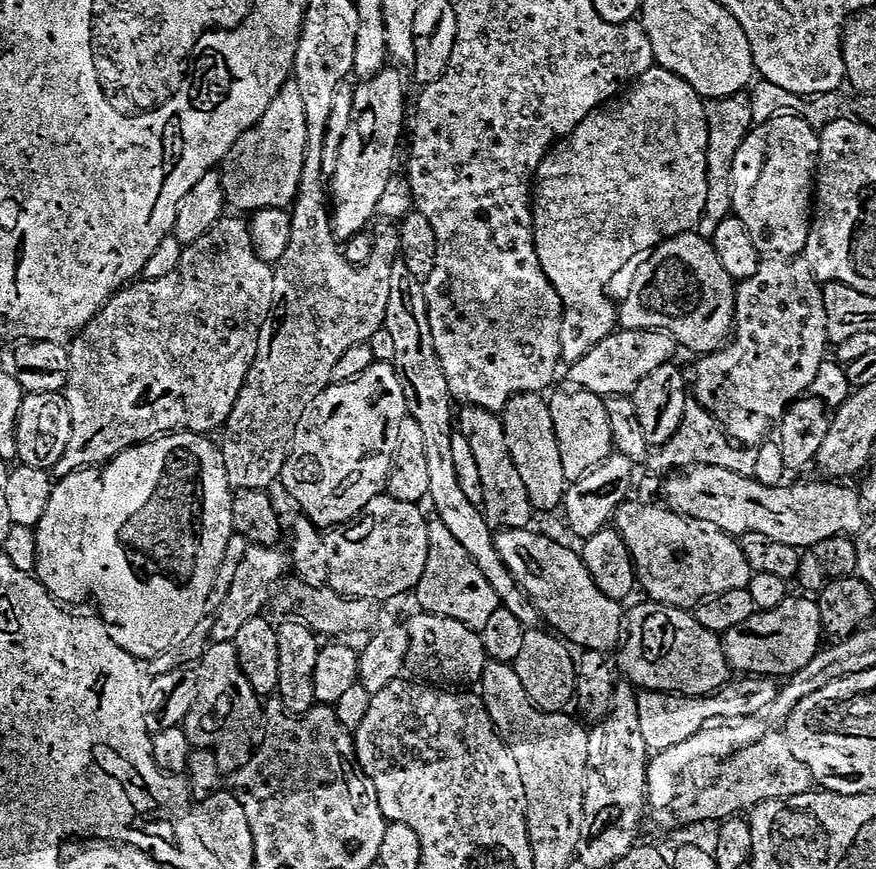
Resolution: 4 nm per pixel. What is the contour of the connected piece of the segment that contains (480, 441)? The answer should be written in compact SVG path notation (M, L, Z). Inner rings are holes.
M471 406L461 407L458 412L458 432L468 439L468 448L472 451L472 460L476 463L476 472L480 475L480 484L484 487L486 494L482 501L482 512L489 525L497 529L525 528L532 523L534 509L527 494L527 488L523 485L522 477L515 469L514 458L511 457L510 450L507 448L506 434L504 433L503 419L497 413L488 412L485 408L473 408Z

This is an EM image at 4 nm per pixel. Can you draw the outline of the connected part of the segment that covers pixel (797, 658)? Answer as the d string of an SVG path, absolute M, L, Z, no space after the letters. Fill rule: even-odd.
M792 594L774 610L758 610L745 624L725 633L725 657L742 674L789 678L818 657L825 630L819 603L811 597Z

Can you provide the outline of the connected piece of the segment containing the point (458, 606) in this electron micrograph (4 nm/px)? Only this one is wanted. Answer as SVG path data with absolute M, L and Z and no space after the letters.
M437 518L429 519L430 550L426 558L426 570L414 590L414 597L420 603L419 611L430 616L454 618L472 632L483 633L486 622L490 622L494 610L502 607L494 586L483 576L462 542Z

